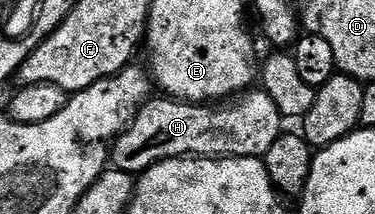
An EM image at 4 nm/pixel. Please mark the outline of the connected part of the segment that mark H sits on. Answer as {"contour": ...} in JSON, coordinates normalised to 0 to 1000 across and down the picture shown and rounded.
{"contour":[[[659,416],[640,453],[616,458],[589,491],[547,481],[491,481],[451,453],[403,458],[368,505],[355,556],[336,579],[323,631],[304,654],[299,762],[317,799],[336,799],[360,827],[440,743],[491,743],[499,734],[568,734],[573,743],[637,743],[704,734],[725,678],[757,626],[757,561],[736,509],[736,481],[715,435],[696,416]]]}

